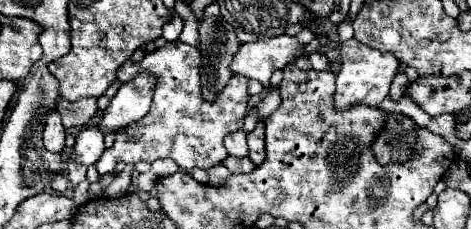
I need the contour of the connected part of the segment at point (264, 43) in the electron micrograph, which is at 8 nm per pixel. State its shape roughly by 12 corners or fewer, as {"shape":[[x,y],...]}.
{"shape":[[288,35],[242,43],[232,73],[268,85],[302,53]]}

